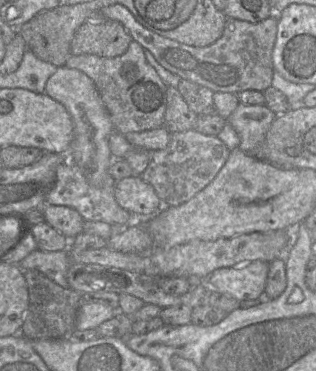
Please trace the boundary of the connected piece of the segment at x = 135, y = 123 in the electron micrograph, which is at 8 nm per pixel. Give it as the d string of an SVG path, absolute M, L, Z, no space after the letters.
M135 40L120 56L71 55L65 67L78 69L94 81L113 126L119 133L126 135L164 126L168 86L147 61L142 45Z

